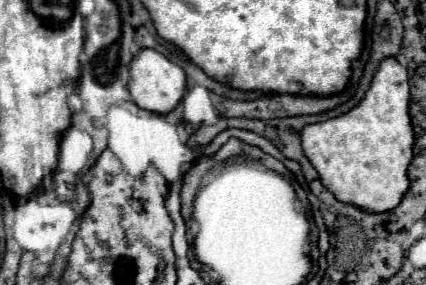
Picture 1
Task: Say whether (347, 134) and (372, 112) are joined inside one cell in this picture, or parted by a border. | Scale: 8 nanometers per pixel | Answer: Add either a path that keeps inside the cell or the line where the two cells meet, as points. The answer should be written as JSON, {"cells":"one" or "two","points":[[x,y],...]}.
{"cells":"one","points":[[366,125]]}

